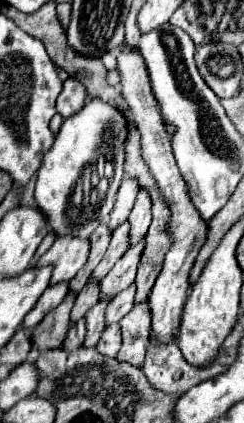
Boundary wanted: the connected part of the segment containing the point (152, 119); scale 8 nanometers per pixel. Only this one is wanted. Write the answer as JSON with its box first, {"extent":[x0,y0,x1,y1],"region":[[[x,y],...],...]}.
{"extent":[116,47,208,341],"region":[[[120,47],[118,53],[118,67],[116,71],[120,73],[120,91],[122,97],[126,99],[128,107],[130,107],[130,117],[136,125],[136,129],[140,131],[140,145],[142,145],[142,157],[150,169],[150,173],[154,175],[156,183],[158,183],[158,191],[160,195],[166,199],[166,203],[170,205],[170,219],[168,219],[168,235],[172,239],[172,245],[166,253],[164,259],[164,267],[152,287],[150,293],[150,311],[152,311],[152,331],[156,337],[162,337],[162,341],[166,341],[166,337],[172,337],[180,325],[182,319],[182,307],[184,301],[188,297],[188,277],[190,277],[190,269],[206,241],[206,233],[208,233],[208,223],[198,215],[198,211],[194,209],[186,183],[182,181],[182,175],[178,171],[178,165],[174,161],[172,155],[172,147],[170,147],[170,135],[166,133],[166,127],[162,123],[160,117],[160,109],[156,103],[156,97],[152,95],[150,89],[150,79],[146,73],[146,65],[142,61],[142,55],[134,49],[134,47]]]}

